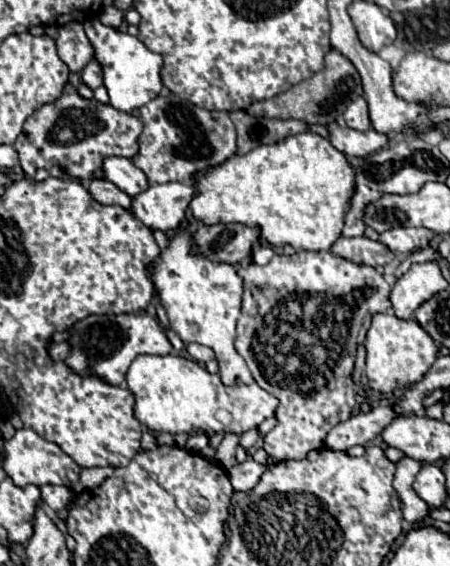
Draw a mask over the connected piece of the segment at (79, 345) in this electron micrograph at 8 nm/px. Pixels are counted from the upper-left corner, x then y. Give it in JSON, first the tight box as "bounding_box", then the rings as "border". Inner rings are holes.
{"bounding_box":[65,315,173,385],"border":[[[89,315],[73,325],[69,341],[73,351],[65,363],[81,375],[91,371],[111,385],[123,385],[125,371],[137,355],[169,355],[173,351],[165,329],[151,315]]]}

